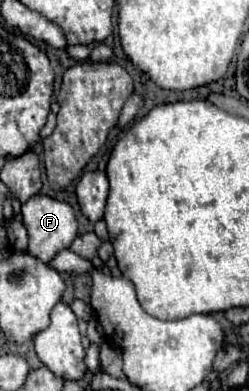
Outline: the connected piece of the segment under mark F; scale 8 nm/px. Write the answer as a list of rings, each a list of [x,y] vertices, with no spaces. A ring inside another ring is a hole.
[[[35,194],[21,206],[21,220],[29,232],[29,254],[49,262],[59,250],[69,248],[77,236],[77,218],[67,202],[59,202],[45,194]]]

